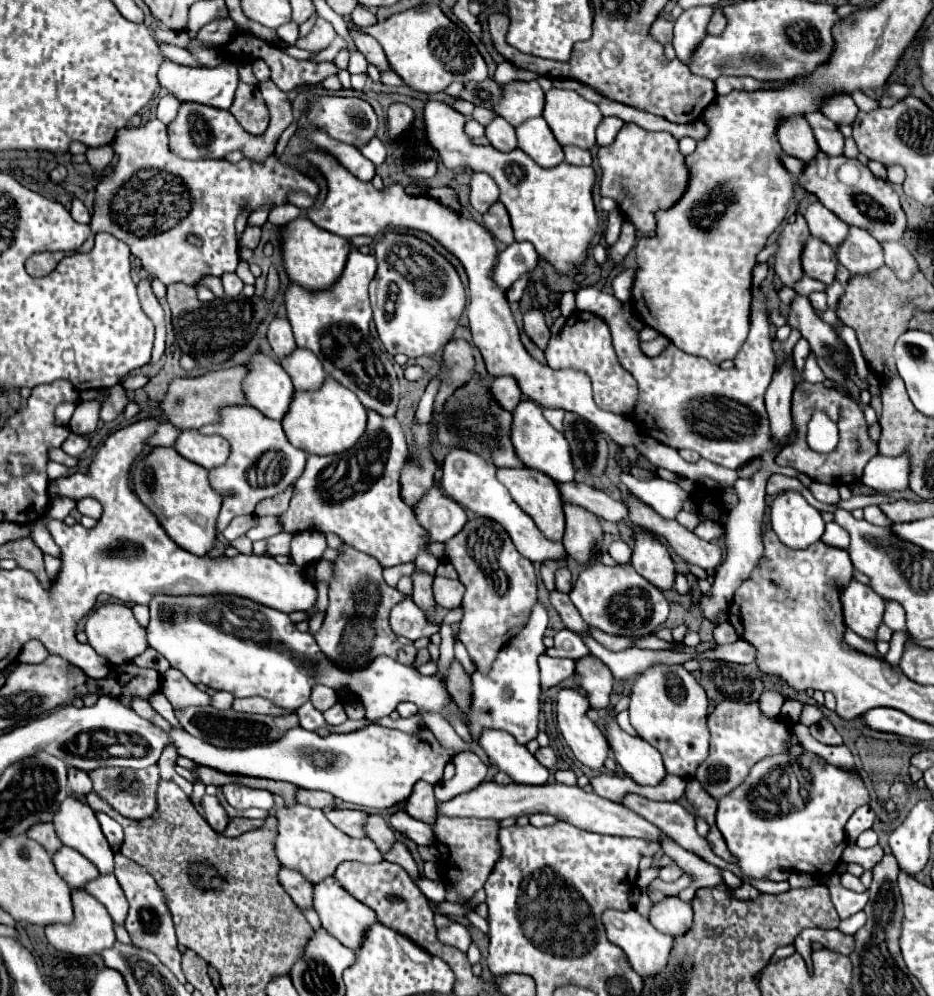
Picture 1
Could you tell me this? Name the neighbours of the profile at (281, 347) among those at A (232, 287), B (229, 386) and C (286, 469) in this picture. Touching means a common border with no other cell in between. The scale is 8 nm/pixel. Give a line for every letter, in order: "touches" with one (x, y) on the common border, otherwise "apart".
A: apart
B: apart
C: apart

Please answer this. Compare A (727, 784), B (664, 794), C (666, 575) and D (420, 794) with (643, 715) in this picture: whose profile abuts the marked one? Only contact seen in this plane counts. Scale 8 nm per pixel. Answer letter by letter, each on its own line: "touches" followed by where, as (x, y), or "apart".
A: touches (709, 743)
B: touches (678, 776)
C: apart
D: apart

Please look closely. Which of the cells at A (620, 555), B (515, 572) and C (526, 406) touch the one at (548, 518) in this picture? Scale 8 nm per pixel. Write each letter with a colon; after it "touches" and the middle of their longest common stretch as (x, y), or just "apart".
A: apart
B: apart
C: touches (541, 471)

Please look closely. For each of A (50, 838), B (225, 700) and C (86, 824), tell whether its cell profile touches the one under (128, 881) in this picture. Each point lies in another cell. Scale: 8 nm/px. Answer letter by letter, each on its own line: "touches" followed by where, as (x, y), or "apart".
A: apart
B: apart
C: touches (114, 863)

